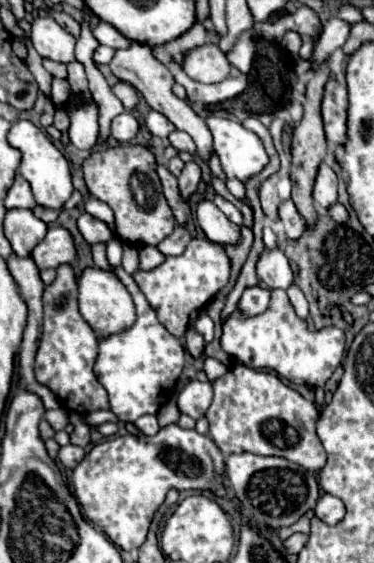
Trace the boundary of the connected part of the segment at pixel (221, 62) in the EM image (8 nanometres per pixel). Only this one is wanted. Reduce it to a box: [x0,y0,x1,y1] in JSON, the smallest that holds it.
[184,43,230,83]

